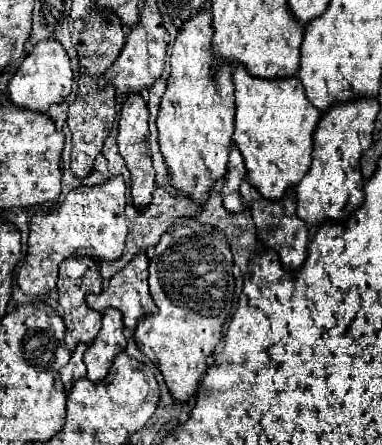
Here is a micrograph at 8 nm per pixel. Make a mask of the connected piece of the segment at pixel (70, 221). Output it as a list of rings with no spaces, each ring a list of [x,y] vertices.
[[[122,176],[108,178],[102,184],[96,186],[78,186],[72,192],[66,194],[66,198],[56,206],[38,210],[30,218],[30,238],[28,238],[28,250],[24,258],[24,266],[18,272],[18,286],[22,292],[32,294],[32,296],[44,296],[56,286],[58,278],[58,264],[66,260],[72,254],[80,256],[92,256],[96,260],[116,260],[122,256],[124,250],[124,240],[126,240],[126,218],[124,218],[124,204],[126,204],[126,186]]]

